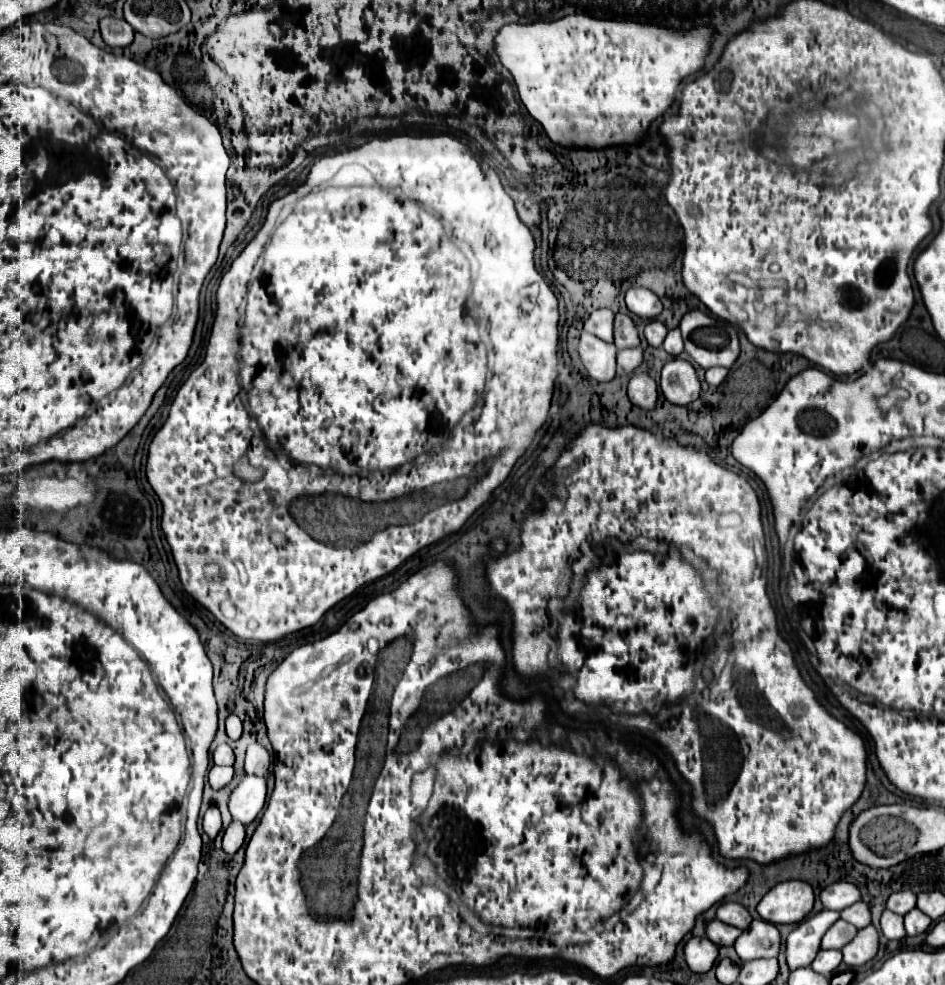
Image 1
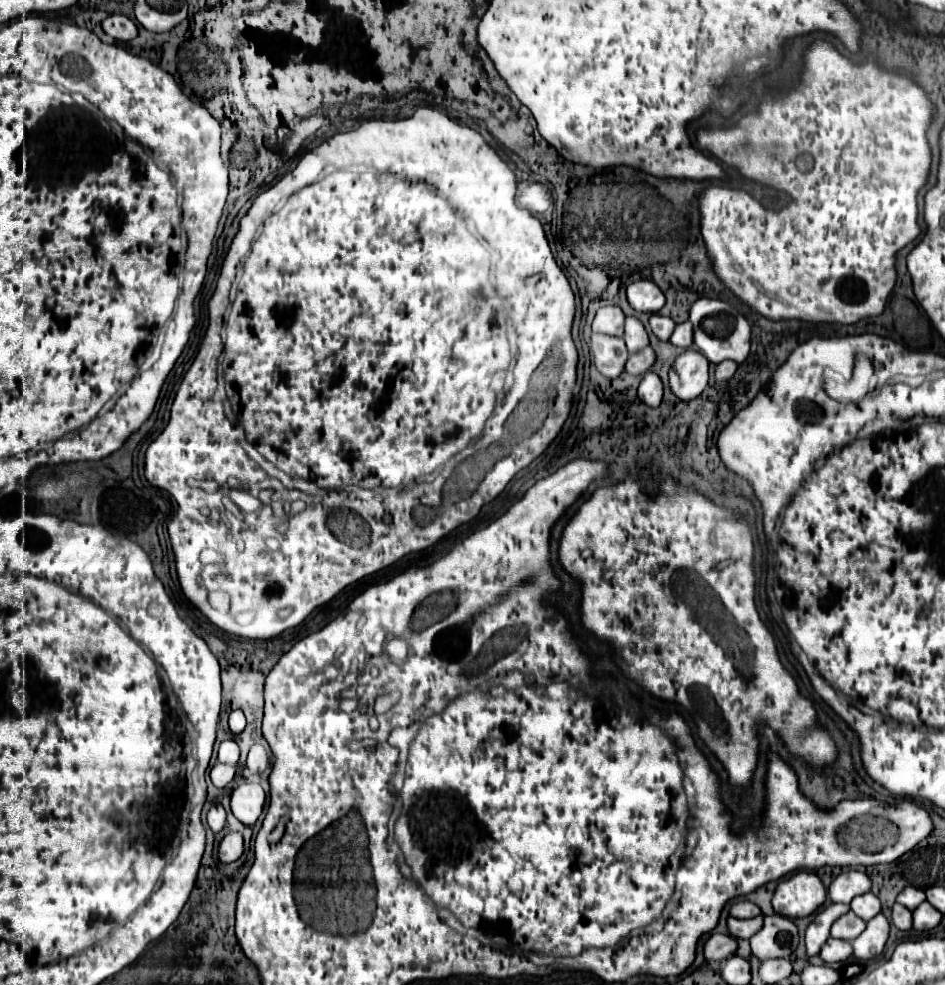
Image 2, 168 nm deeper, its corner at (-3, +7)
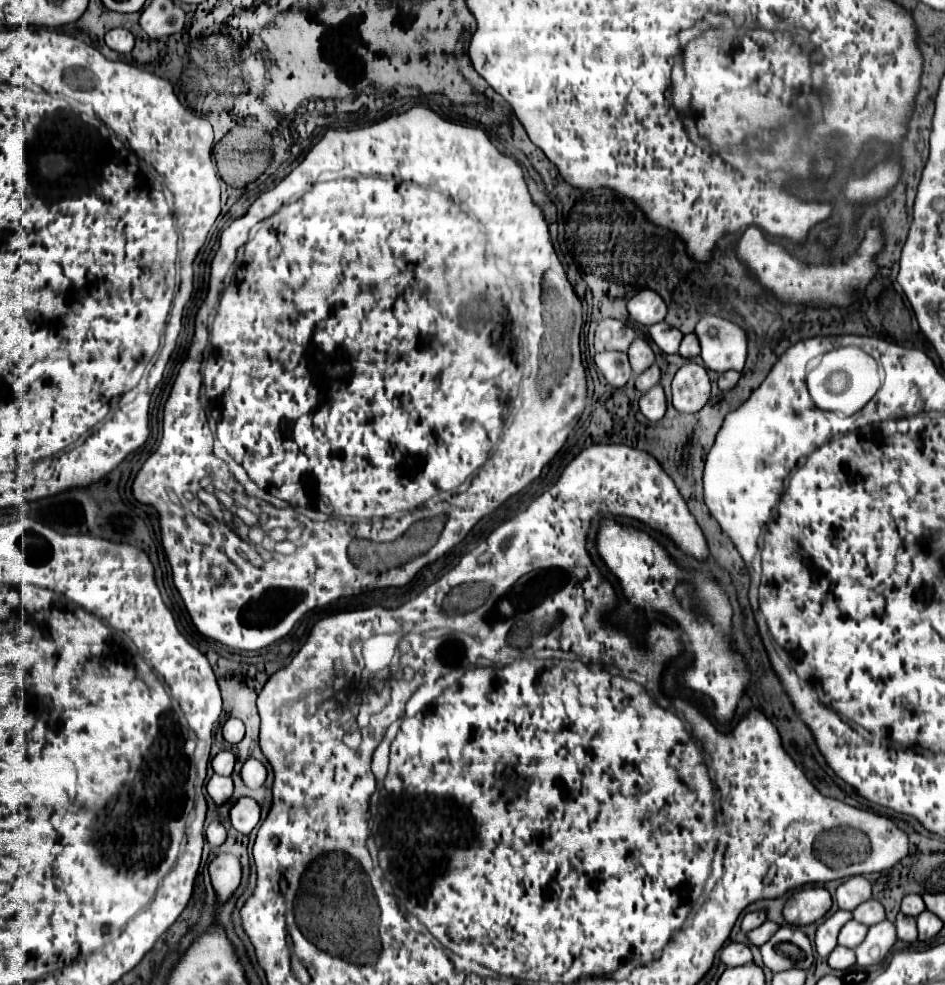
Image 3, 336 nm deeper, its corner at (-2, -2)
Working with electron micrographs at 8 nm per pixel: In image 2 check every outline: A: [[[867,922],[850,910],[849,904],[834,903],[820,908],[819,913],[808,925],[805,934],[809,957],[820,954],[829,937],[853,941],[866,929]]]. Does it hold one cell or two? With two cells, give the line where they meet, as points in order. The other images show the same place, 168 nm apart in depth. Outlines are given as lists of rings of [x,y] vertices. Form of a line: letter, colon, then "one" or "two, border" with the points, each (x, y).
A: two, border (850, 910), (847, 910), (831, 925), (831, 935)

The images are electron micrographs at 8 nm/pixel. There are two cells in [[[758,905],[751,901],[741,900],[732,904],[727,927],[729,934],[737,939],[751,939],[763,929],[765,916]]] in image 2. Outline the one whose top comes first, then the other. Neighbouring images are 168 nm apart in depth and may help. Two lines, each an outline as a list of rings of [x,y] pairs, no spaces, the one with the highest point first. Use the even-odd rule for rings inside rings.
[[[741,900],[732,904],[729,916],[736,917],[736,919],[750,919],[761,913],[762,911],[758,905],[754,905],[754,903],[749,900]]]
[[[760,914],[750,919],[736,919],[736,917],[728,916],[727,918],[729,934],[737,939],[751,939],[756,933],[763,929],[765,916]]]

